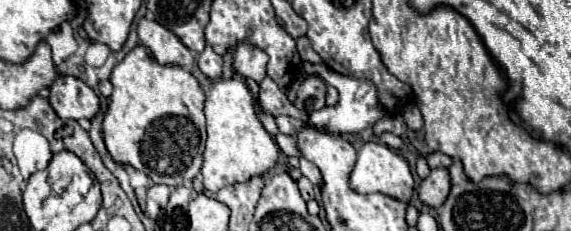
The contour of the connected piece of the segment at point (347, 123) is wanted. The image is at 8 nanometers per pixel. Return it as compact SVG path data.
M304 62L302 66L302 73L311 75L316 74L320 76L326 84L332 84L340 98L338 98L338 104L336 106L326 106L314 114L310 114L310 124L320 128L320 130L328 130L328 132L336 132L336 134L344 134L344 132L350 132L350 134L356 134L356 132L362 132L364 128L368 126L374 126L380 118L386 116L386 110L382 108L380 100L378 100L378 90L376 86L370 82L370 80L358 80L358 78L350 78L350 76L344 76L344 74L338 74L334 70L330 70L326 64L310 64L310 62Z

